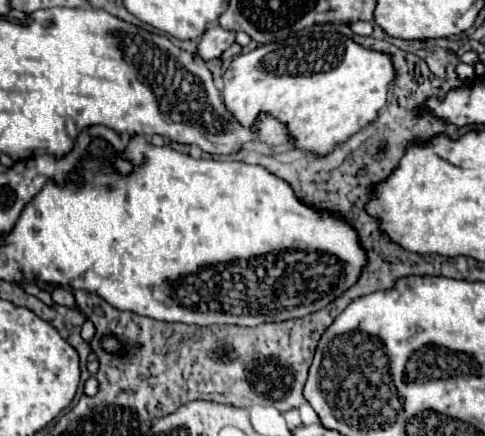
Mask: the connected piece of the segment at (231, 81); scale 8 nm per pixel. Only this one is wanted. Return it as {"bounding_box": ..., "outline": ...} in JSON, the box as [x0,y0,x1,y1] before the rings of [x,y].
{"bounding_box":[221,33,395,157],"outline":[[[311,33],[279,43],[267,43],[251,53],[237,55],[223,75],[225,87],[221,95],[229,113],[243,127],[253,127],[259,113],[271,115],[285,125],[295,149],[327,157],[339,143],[345,143],[351,135],[377,119],[387,101],[391,79],[395,79],[395,69],[387,55],[363,49],[353,39],[337,33]]]}

